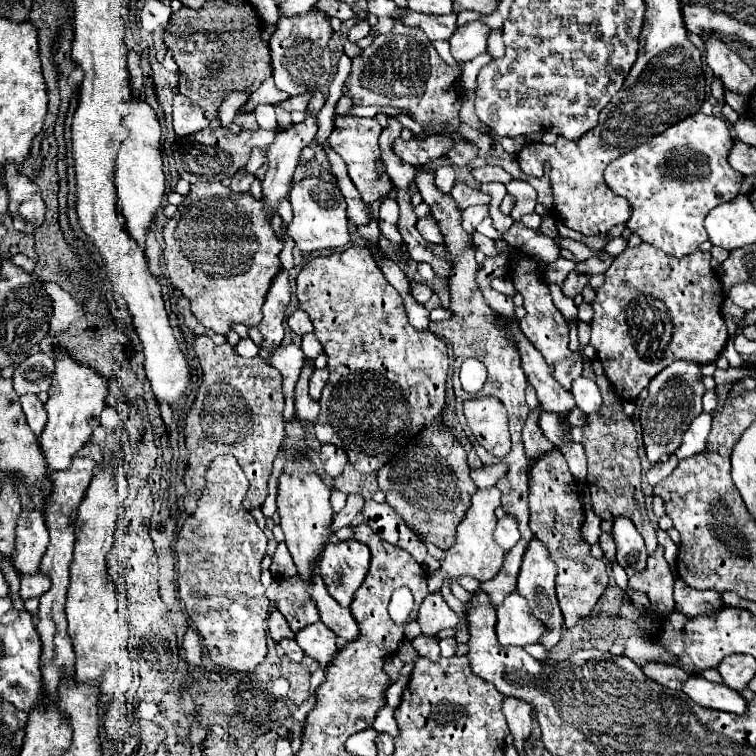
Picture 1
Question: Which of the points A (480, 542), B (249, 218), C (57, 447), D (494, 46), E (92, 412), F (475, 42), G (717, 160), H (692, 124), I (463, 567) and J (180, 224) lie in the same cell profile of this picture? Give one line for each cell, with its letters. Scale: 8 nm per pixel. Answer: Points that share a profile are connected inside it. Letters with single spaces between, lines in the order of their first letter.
A I
B J
C E
D
F
G H

